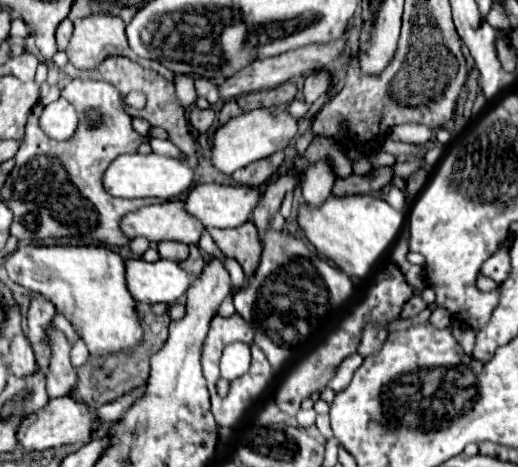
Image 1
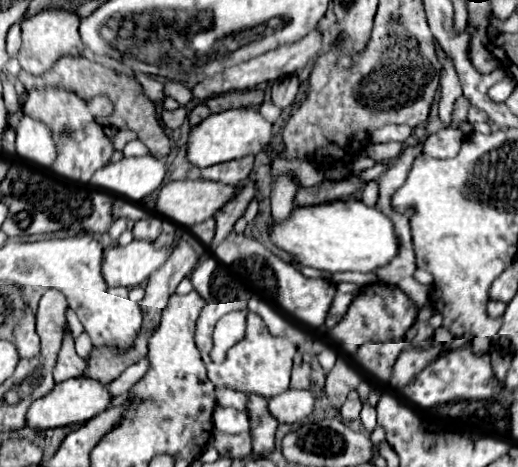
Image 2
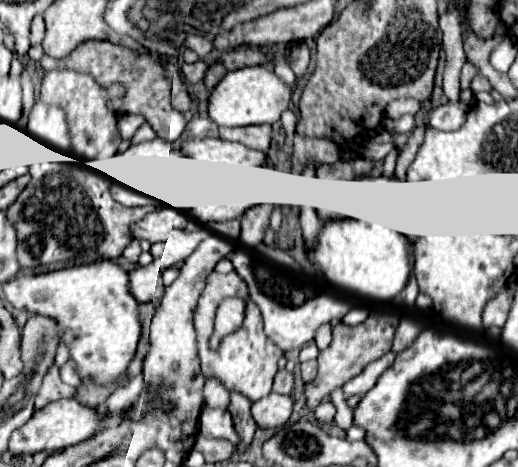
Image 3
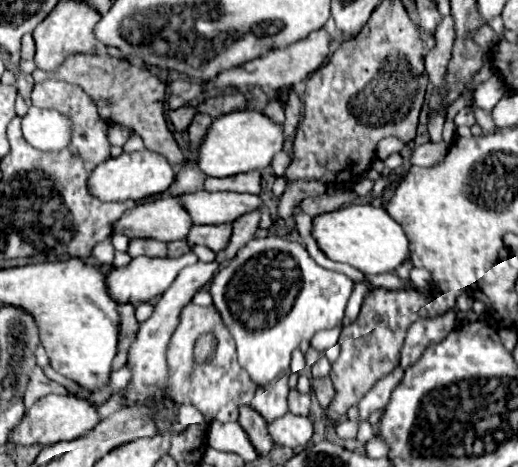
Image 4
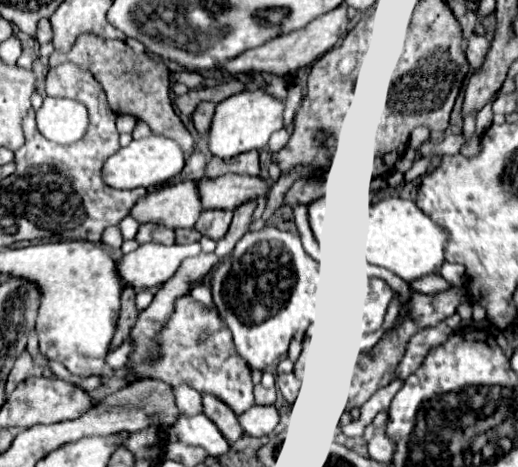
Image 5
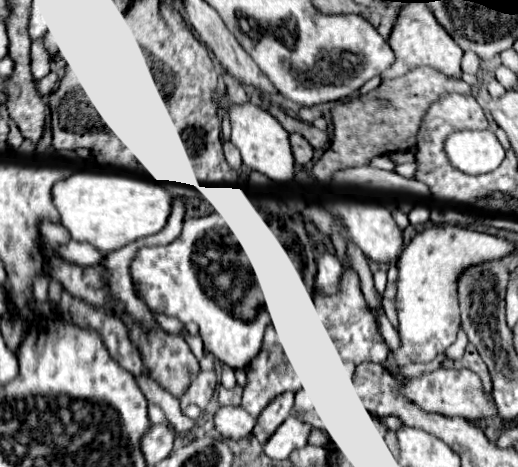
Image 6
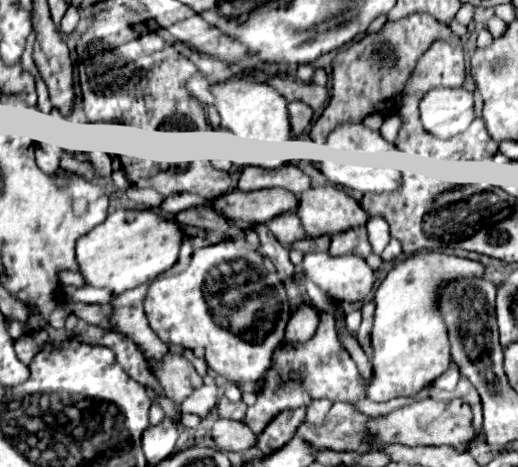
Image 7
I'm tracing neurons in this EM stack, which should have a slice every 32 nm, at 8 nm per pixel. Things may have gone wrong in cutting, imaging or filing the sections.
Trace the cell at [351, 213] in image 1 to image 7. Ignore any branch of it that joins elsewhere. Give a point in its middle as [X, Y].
[129, 249]

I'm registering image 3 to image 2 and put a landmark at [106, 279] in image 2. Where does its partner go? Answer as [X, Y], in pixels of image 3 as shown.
[132, 297]

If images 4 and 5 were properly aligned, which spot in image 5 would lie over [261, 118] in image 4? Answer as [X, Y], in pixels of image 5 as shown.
[262, 99]

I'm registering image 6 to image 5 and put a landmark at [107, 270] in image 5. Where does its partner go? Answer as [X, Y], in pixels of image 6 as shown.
[414, 250]

